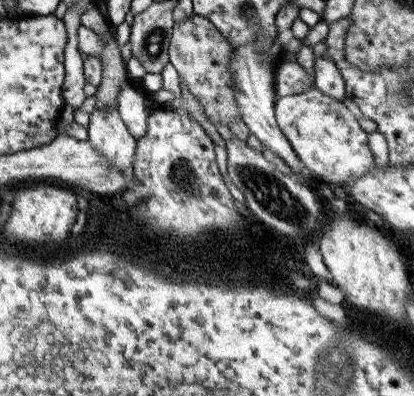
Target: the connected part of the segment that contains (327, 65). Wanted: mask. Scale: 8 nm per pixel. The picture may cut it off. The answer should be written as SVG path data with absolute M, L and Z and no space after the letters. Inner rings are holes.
M327 54L314 57L314 85L323 93L342 101L346 95L345 82L337 66L329 59Z

